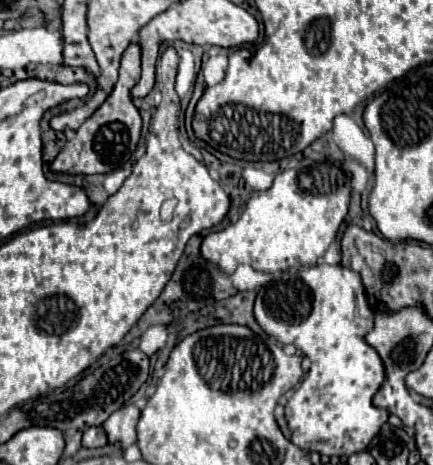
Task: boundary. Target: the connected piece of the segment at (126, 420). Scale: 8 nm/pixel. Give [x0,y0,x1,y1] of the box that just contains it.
[104,404,140,448]

